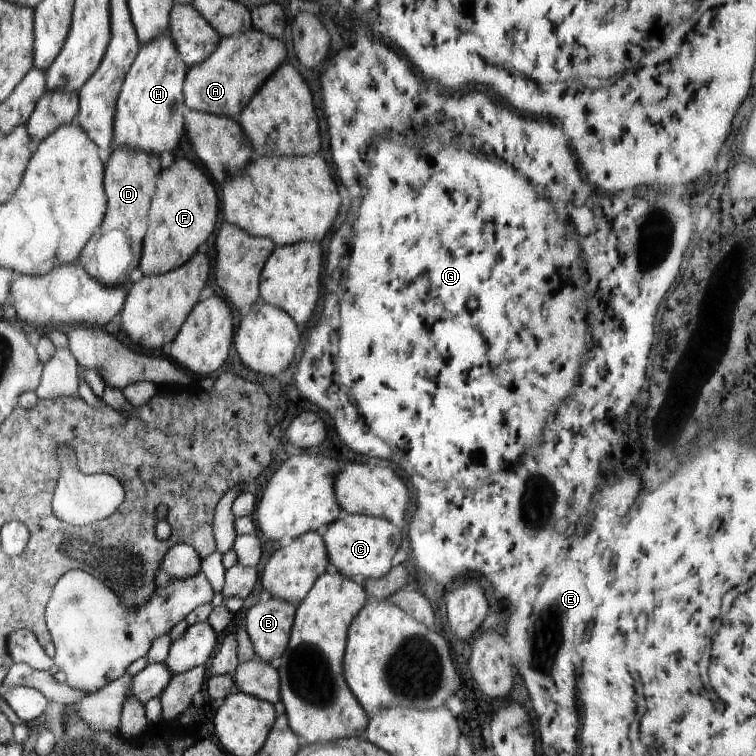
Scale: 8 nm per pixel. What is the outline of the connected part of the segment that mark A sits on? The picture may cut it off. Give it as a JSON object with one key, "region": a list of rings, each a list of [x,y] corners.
{"region":[[[254,28],[240,34],[221,37],[216,50],[208,58],[187,70],[183,82],[183,97],[187,110],[237,120],[241,110],[260,90],[264,82],[284,64],[288,50],[280,40]]]}

